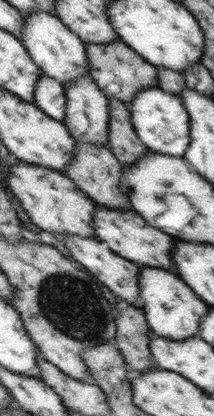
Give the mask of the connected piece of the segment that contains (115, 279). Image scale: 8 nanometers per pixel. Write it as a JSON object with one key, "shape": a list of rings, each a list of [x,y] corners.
{"shape":[[[61,234],[61,239],[63,239],[67,249],[69,249],[72,259],[87,267],[118,299],[125,300],[135,307],[142,307],[143,299],[140,298],[140,283],[138,282],[140,278],[139,265],[124,257],[118,256],[112,249],[109,249],[109,246],[105,242],[97,238],[84,238],[73,234]]]}

